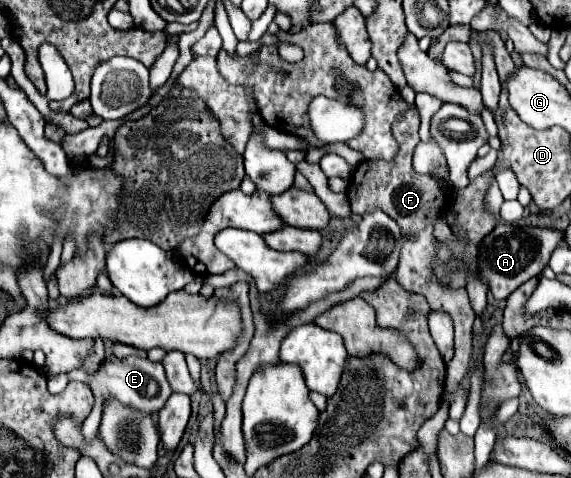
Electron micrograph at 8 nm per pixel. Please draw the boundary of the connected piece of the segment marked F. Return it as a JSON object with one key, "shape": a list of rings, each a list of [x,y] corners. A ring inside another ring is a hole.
{"shape":[[[407,110],[399,120],[393,122],[393,136],[399,142],[399,152],[393,160],[364,160],[359,164],[359,168],[353,174],[351,186],[347,190],[347,198],[351,202],[353,214],[365,214],[369,210],[381,208],[389,218],[393,218],[401,234],[409,240],[403,244],[403,254],[399,254],[399,266],[395,270],[397,282],[407,290],[407,292],[417,292],[423,294],[431,306],[431,310],[447,312],[453,320],[455,328],[455,356],[447,364],[447,396],[445,404],[449,406],[453,402],[453,394],[465,376],[469,362],[473,358],[473,346],[471,346],[471,328],[475,314],[469,306],[469,298],[465,290],[443,290],[443,286],[435,280],[431,272],[431,256],[435,250],[435,238],[433,238],[433,222],[435,216],[441,212],[441,206],[445,204],[445,196],[441,194],[439,184],[427,176],[427,174],[417,174],[413,170],[413,150],[419,144],[419,134],[417,134],[417,112]]]}

